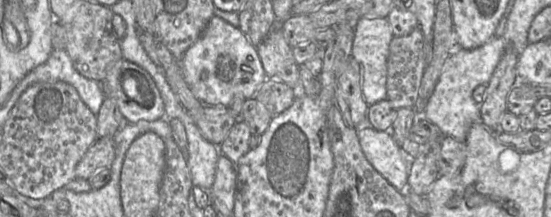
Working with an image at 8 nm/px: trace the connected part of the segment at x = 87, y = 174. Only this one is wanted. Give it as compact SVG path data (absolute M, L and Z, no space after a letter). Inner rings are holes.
M113 137L97 138L75 167L76 178L89 180L103 168L110 168L115 157Z

